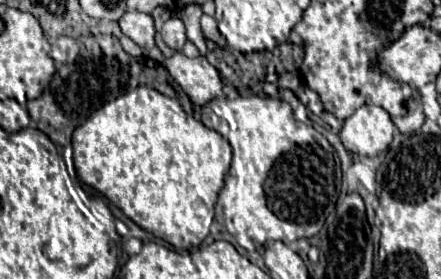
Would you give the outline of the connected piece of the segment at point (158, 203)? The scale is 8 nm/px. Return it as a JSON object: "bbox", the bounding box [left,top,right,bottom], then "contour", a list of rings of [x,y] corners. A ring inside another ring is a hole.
{"bbox":[72,87,232,251],"contour":[[[136,87],[94,111],[88,121],[74,131],[72,147],[78,179],[108,197],[136,225],[154,237],[168,241],[176,251],[186,251],[206,239],[214,219],[218,193],[222,191],[230,169],[232,149],[222,135],[184,113],[176,99],[170,99],[152,87]]]}

